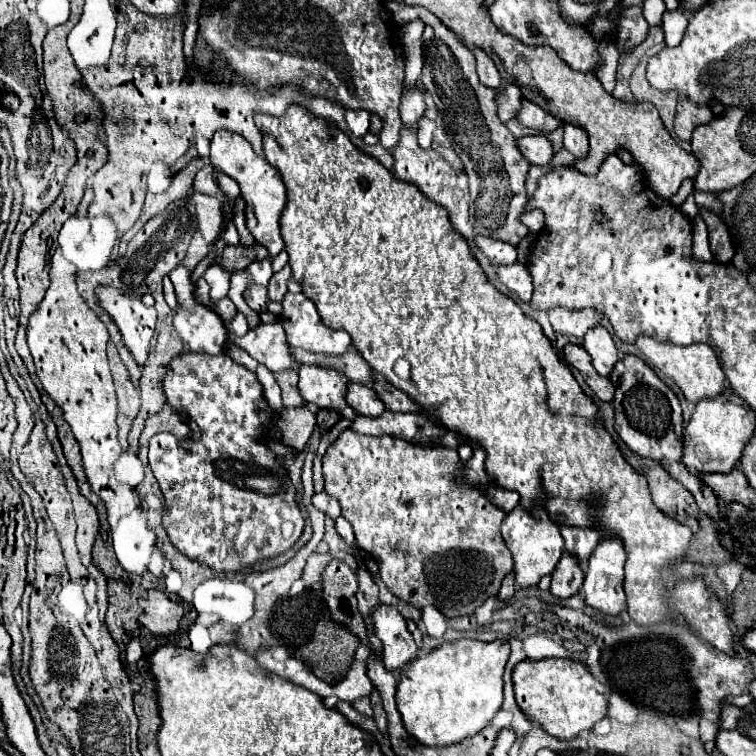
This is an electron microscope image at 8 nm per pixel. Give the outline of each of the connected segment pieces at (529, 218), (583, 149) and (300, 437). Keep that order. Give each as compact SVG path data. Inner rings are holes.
M533 209L533 211L529 211L529 213L525 211L525 213L519 217L519 221L525 223L531 233L539 233L539 231L543 229L543 225L545 225L543 211L539 211L539 209Z
M565 123L565 141L563 141L565 149L569 149L575 159L583 159L589 151L589 137L587 131L579 125L573 123Z
M293 407L293 409L281 409L275 425L281 431L281 441L301 451L309 441L315 423L317 419L307 407Z

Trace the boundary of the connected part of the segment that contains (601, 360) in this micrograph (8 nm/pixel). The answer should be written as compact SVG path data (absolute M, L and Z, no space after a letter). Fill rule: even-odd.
M597 325L587 331L583 347L593 357L593 367L603 377L607 377L611 373L613 365L619 361L619 351L613 343L613 337L603 325Z

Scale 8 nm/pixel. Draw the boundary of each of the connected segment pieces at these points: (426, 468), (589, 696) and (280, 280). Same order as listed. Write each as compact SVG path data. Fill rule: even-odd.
M347 429L339 435L339 439L327 449L325 457L323 457L323 475L325 475L325 491L335 497L341 507L343 507L343 517L353 525L355 531L355 543L367 551L379 565L379 575L383 579L383 583L389 587L389 591L393 595L397 595L399 599L413 603L417 609L423 609L425 605L437 605L443 613L447 613L447 617L459 617L459 615L467 615L473 613L479 605L483 605L485 599L489 599L491 595L499 593L501 581L503 577L513 569L513 557L511 551L507 549L505 541L501 545L501 523L505 519L503 509L491 505L491 501L487 501L487 493L481 487L463 483L463 461L457 455L457 449L449 449L443 445L419 445L419 443L409 443L409 441L399 441L395 437L369 437L369 435L357 435L355 431Z
M541 659L521 661L513 669L515 697L521 711L535 723L539 723L551 737L573 739L581 731L591 729L607 715L607 696L612 690L603 685L585 663L573 659Z
M285 265L279 273L273 273L269 281L269 299L271 301L281 301L287 293L287 281L291 279L291 267Z

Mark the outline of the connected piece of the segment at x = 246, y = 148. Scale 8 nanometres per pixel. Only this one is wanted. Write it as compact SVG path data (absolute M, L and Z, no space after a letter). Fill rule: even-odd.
M225 129L217 131L211 139L211 163L225 175L233 177L241 187L241 197L245 199L245 203L253 205L253 213L247 213L247 227L251 229L255 241L259 245L267 247L271 257L281 253L285 245L283 245L283 239L279 233L279 217L287 203L287 197L285 197L285 185L279 177L279 171L275 167L271 167L265 161L265 157L257 155L247 139L243 139L241 135L237 135L233 131L225 131Z

